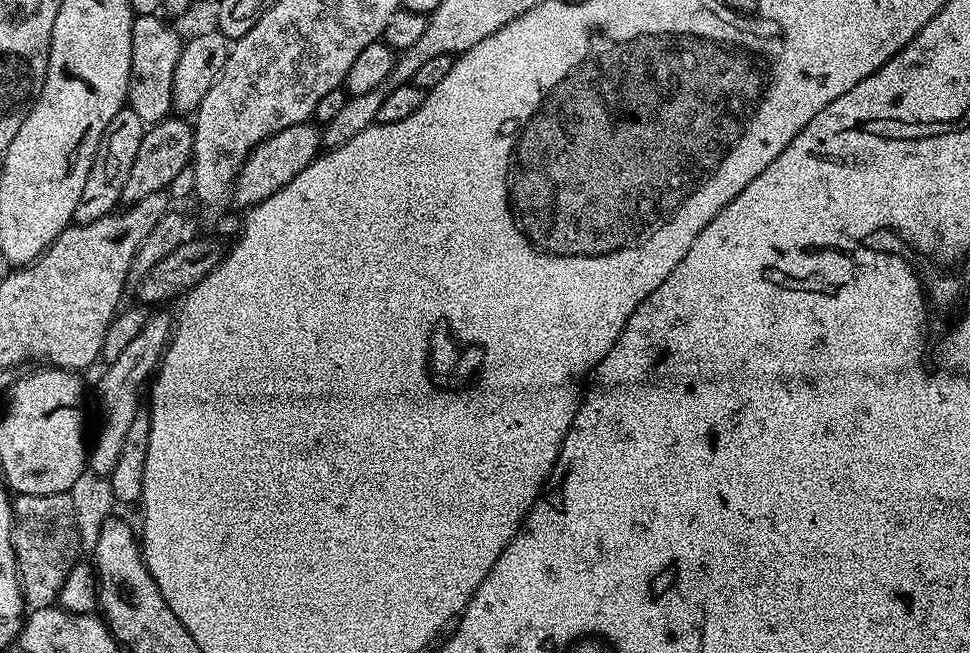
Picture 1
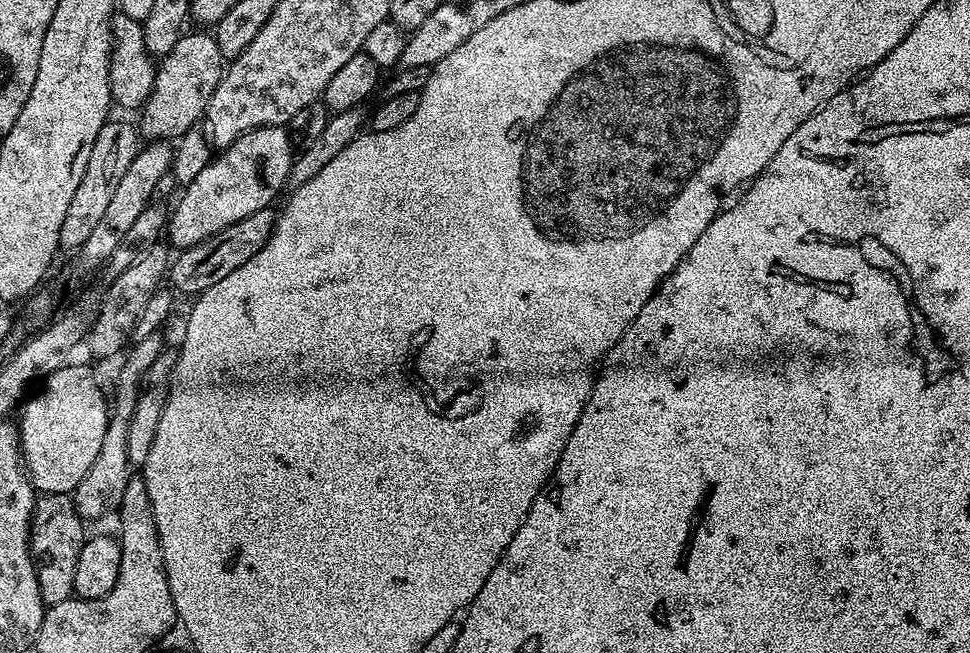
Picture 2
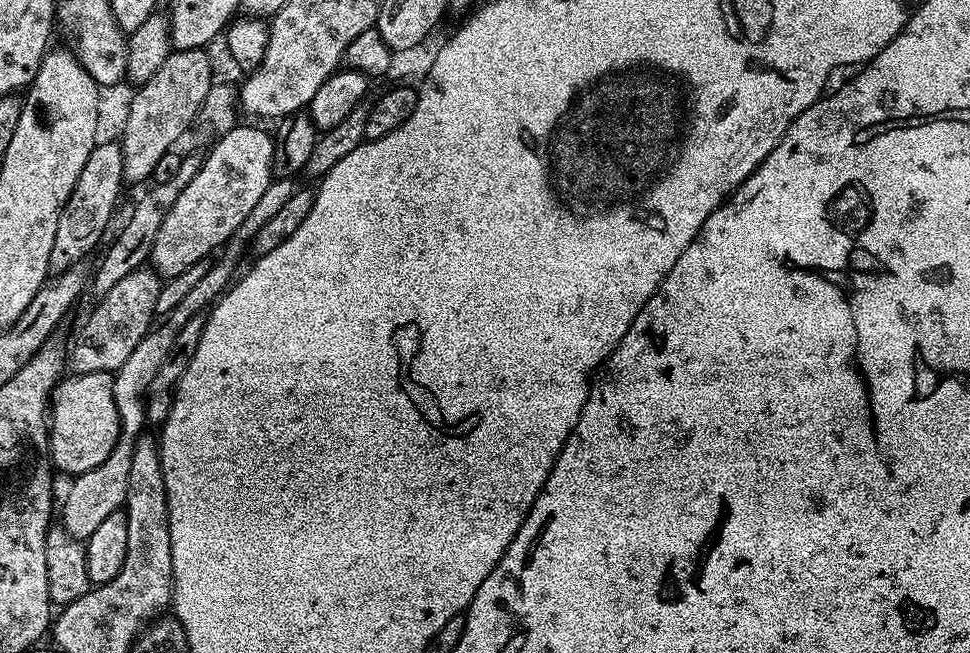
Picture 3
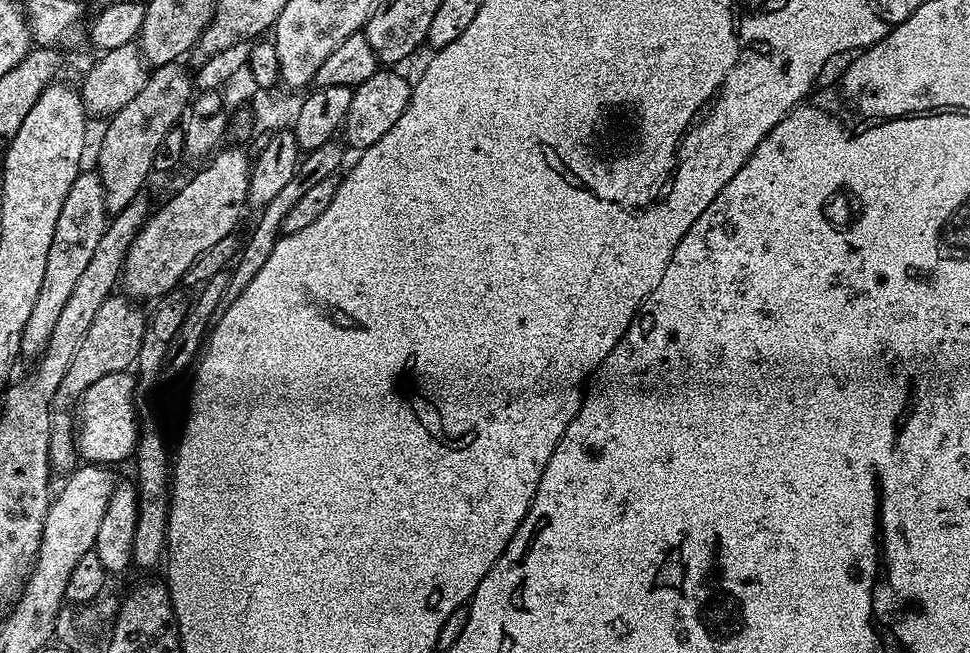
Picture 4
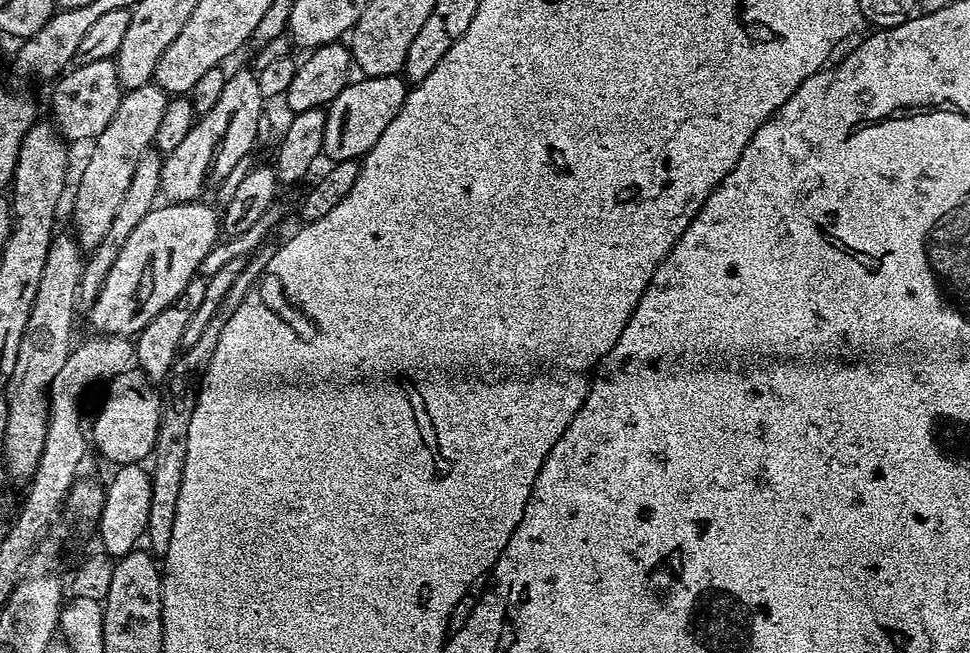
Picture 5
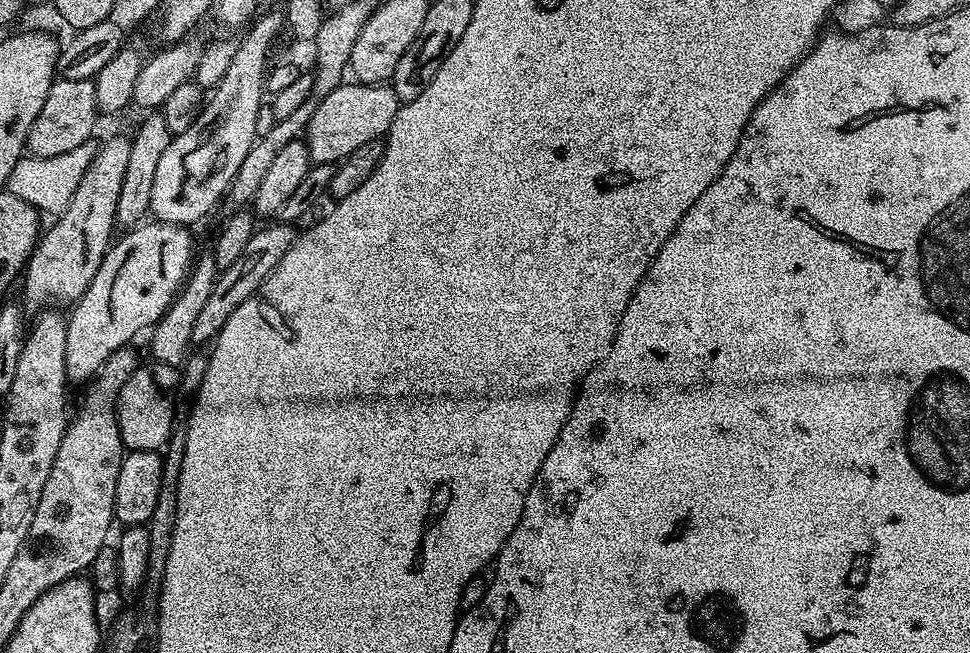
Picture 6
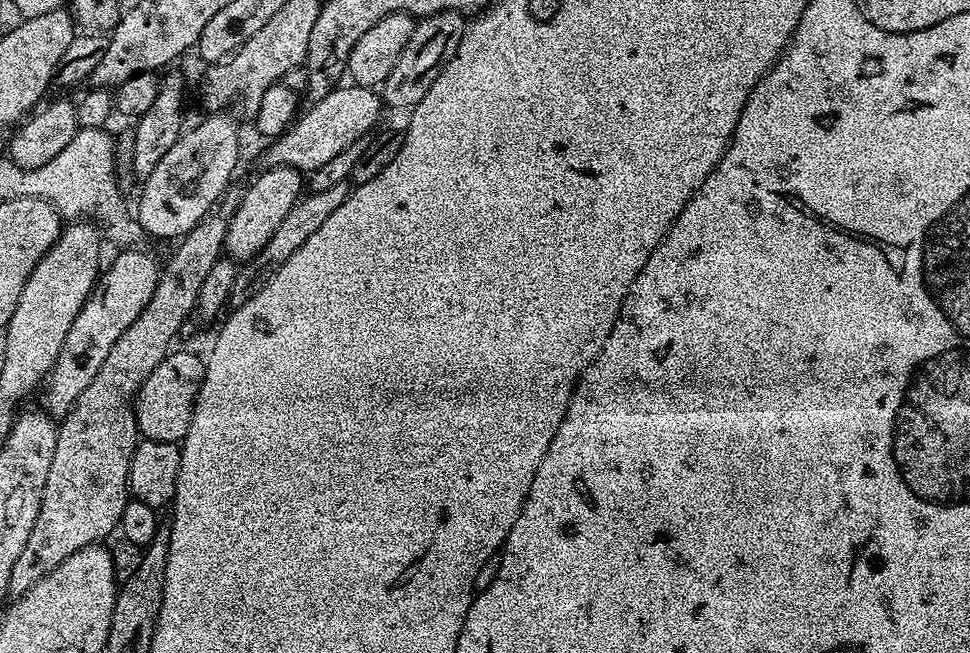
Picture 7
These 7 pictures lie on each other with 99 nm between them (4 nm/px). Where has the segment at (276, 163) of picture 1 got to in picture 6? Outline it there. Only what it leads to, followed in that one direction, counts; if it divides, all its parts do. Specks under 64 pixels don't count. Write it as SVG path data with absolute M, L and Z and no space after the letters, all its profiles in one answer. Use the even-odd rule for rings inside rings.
M148 223L125 231L128 233L109 247L94 282L71 305L66 330L66 374L73 385L91 381L110 354L129 347L143 328L156 325L188 279L194 261L192 236L188 233L191 231L183 224Z

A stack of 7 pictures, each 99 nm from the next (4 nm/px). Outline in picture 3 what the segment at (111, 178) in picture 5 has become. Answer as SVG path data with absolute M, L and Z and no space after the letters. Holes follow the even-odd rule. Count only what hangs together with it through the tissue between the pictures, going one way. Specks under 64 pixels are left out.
M178 48L168 55L166 62L162 62L154 78L135 89L136 93L128 104L128 113L124 116L124 133L118 137L124 179L129 185L143 185L151 177L154 166L158 166L162 154L173 151L184 131L197 123L203 100L213 83L210 58L205 49Z

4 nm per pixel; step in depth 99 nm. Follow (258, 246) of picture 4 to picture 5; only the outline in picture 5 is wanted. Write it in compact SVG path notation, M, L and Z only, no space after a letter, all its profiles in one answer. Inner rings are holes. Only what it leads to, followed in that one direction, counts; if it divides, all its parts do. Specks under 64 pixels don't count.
M261 246L247 257L242 271L234 280L234 286L226 292L226 298L218 302L218 310L209 318L206 330L194 342L194 346L183 349L172 364L166 379L168 389L163 389L158 418L158 438L154 438L154 450L150 457L150 518L146 533L146 544L157 557L164 557L170 550L170 537L174 535L174 514L178 511L178 493L182 490L182 470L186 470L186 438L190 438L190 418L194 418L197 389L204 380L206 370L210 366L210 358L214 358L214 350L218 347L218 338L222 338L224 328L232 324L234 313L248 298L249 292L261 283L260 276L272 263L273 249Z

